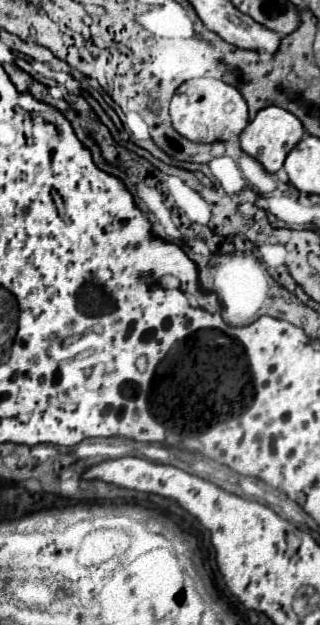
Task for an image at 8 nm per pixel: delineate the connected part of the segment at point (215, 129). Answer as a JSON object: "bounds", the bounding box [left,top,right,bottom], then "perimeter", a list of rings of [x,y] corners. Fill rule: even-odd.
{"bounds":[170,77,248,143],"perimeter":[[[194,77],[190,81],[184,81],[170,103],[170,115],[172,115],[172,127],[176,133],[186,137],[194,143],[214,143],[214,141],[228,141],[234,135],[240,135],[240,131],[248,123],[248,107],[242,95],[218,81],[218,79],[206,79],[206,77]]]}

